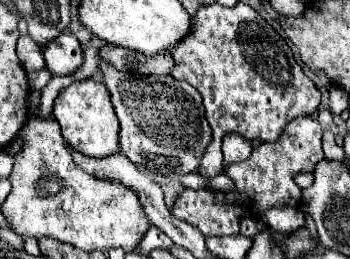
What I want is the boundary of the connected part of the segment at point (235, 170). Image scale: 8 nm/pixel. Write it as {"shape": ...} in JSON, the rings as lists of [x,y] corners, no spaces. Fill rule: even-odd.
{"shape":[[[309,116],[291,120],[285,126],[283,136],[277,142],[263,142],[259,146],[253,148],[251,156],[245,162],[237,162],[237,164],[227,164],[223,168],[223,174],[229,176],[235,182],[235,188],[229,192],[207,192],[207,190],[183,190],[177,196],[175,206],[171,208],[171,214],[179,220],[189,222],[191,226],[199,228],[201,234],[207,236],[235,236],[239,234],[239,222],[245,216],[261,216],[263,212],[271,210],[271,208],[299,208],[301,206],[301,188],[295,184],[295,176],[301,172],[313,172],[313,168],[317,166],[317,160],[323,160],[323,150],[321,150],[321,124]]]}

